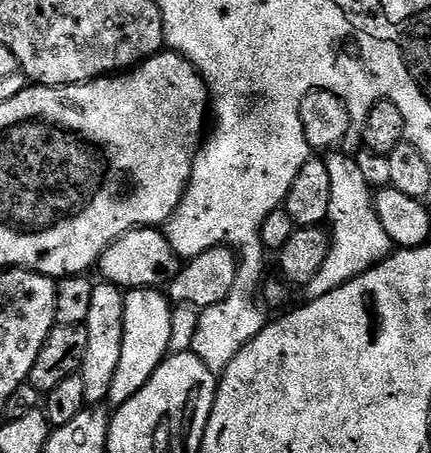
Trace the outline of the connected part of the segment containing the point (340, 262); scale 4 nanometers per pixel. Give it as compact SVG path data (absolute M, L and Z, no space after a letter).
M338 150L329 153L324 161L328 168L328 174L330 174L332 196L354 196L352 202L350 200L348 202L340 202L340 200L331 202L333 208L338 208L334 220L345 222L348 226L333 229L329 256L324 260L324 265L320 266L316 277L305 285L304 292L306 292L307 299L315 300L318 297L323 297L324 294L331 293L332 290L338 289L351 281L352 278L358 277L360 273L374 268L375 265L382 263L387 256L391 255L394 248L387 230L375 212L374 190L373 187L370 188L363 168L354 159L341 152Z

